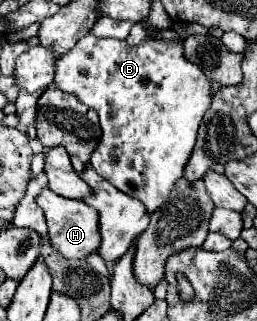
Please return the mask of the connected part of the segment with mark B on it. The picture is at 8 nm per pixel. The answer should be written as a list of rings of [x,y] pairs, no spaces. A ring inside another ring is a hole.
[[[87,34],[67,54],[57,58],[55,86],[75,94],[99,114],[101,140],[91,154],[93,170],[125,194],[141,200],[147,214],[163,206],[171,186],[183,176],[197,140],[197,128],[211,104],[211,82],[195,64],[185,60],[183,44],[177,40],[163,42],[149,38],[141,46],[129,46],[127,40],[95,38],[93,34]]]

